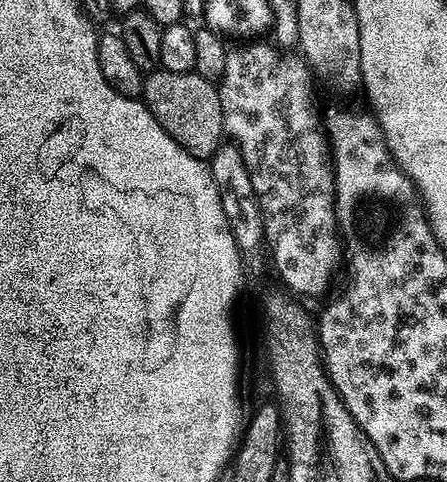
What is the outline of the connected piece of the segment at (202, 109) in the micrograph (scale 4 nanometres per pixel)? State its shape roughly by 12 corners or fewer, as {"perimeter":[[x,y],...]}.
{"perimeter":[[156,70],[141,98],[192,157],[224,143],[218,87]]}

